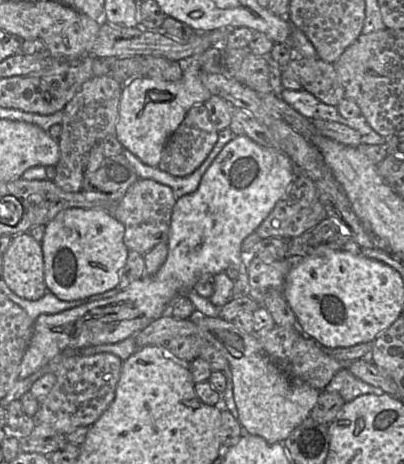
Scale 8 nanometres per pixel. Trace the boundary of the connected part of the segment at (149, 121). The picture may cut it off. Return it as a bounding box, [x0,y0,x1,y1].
[115,55,212,167]

